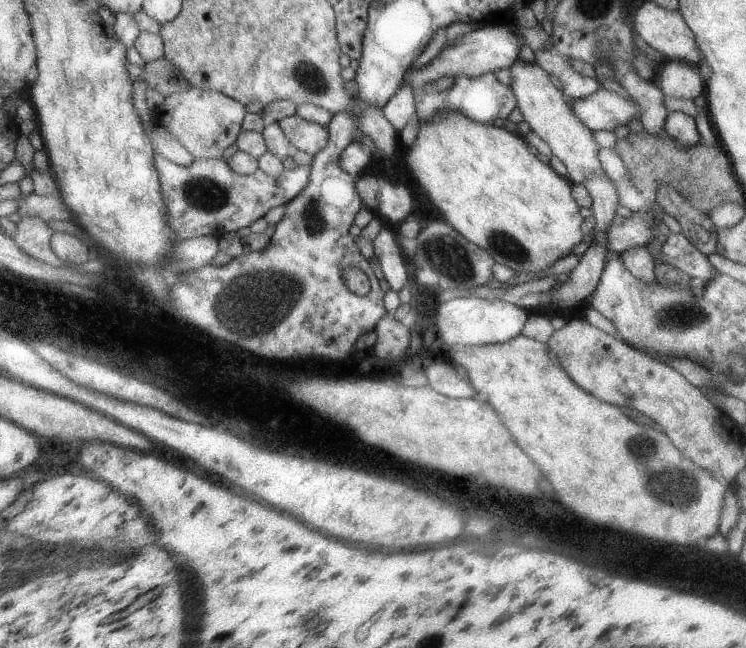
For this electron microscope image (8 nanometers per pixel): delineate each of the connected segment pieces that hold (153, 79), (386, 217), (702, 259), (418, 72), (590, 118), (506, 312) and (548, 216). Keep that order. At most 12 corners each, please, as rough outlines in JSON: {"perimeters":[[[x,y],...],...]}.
{"perimeters":[[[167,56],[146,63],[143,77],[166,98],[193,87]],[[382,181],[377,213],[387,224],[402,223],[412,214],[406,186]],[[682,232],[668,233],[662,263],[708,282],[718,271]],[[506,25],[480,27],[446,45],[404,83],[509,69],[521,44]],[[604,87],[569,106],[592,131],[614,131],[642,114]],[[455,294],[439,303],[445,345],[503,343],[521,334],[527,304]],[[419,120],[406,164],[495,263],[538,272],[585,219],[521,135]]]}

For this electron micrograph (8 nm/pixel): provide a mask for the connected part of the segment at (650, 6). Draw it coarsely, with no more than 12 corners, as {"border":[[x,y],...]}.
{"border":[[654,2],[632,17],[634,31],[667,61],[703,60],[679,10]]}

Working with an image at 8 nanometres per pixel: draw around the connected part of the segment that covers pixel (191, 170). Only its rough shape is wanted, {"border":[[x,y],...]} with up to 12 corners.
{"border":[[157,153],[178,241],[240,232],[309,188],[314,166],[274,176],[224,157]]}

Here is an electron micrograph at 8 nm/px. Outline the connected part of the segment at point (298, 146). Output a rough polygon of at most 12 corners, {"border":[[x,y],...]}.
{"border":[[302,116],[284,118],[295,150],[315,156],[330,144],[330,129]]}

